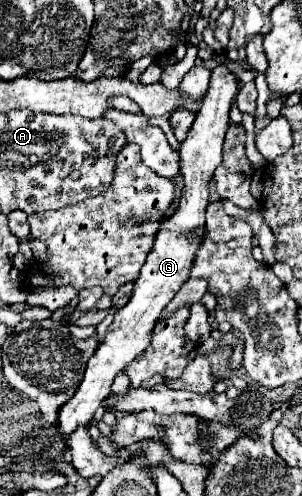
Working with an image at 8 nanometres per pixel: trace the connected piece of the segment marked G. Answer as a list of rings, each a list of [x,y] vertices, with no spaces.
[[[226,66],[214,68],[210,88],[202,98],[202,110],[196,114],[196,120],[188,132],[188,138],[182,142],[180,172],[184,178],[184,188],[182,188],[180,204],[176,212],[172,212],[172,216],[160,226],[154,250],[148,254],[148,260],[142,266],[140,278],[134,284],[134,294],[130,302],[114,314],[114,322],[106,330],[104,340],[100,342],[94,356],[88,360],[84,380],[80,382],[76,394],[60,408],[58,420],[56,420],[56,426],[58,426],[56,436],[50,438],[50,444],[42,448],[38,456],[42,464],[52,464],[60,460],[64,456],[64,450],[68,448],[66,444],[68,436],[76,432],[76,428],[80,426],[90,426],[96,408],[110,396],[112,392],[110,386],[116,374],[122,372],[142,350],[148,348],[154,326],[158,324],[158,316],[162,314],[162,308],[166,308],[166,304],[174,298],[178,288],[190,278],[190,264],[194,264],[194,252],[202,244],[204,226],[206,226],[204,214],[210,204],[208,186],[214,178],[214,170],[222,162],[222,144],[228,130],[228,112],[236,92],[238,92],[238,82],[234,74]]]

